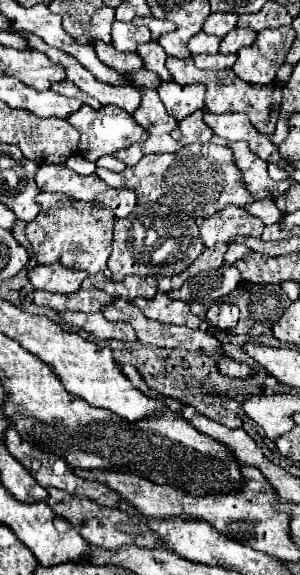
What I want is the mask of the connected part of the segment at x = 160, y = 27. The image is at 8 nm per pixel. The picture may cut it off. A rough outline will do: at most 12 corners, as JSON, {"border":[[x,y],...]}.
{"border":[[144,16],[138,24],[148,26],[152,38],[176,30],[172,22]]}

